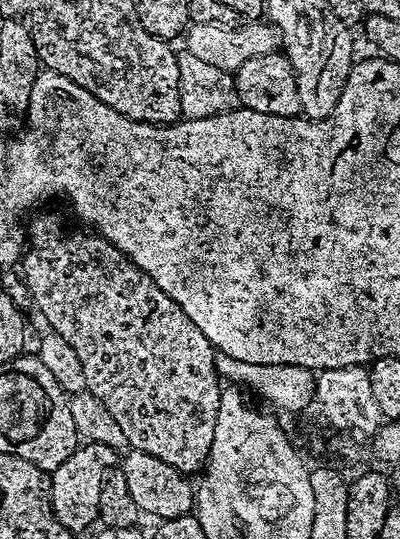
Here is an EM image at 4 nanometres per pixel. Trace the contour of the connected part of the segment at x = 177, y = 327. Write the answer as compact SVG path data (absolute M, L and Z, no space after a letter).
M40 213L36 214L38 217L30 225L28 222L27 248L19 262L20 276L23 278L25 286L29 288L29 295L35 309L37 305L38 311L45 316L45 321L49 324L46 326L52 332L63 335L63 339L67 339L67 343L71 343L75 355L79 355L79 363L83 363L85 389L94 393L99 399L99 403L103 403L103 407L107 407L107 411L111 411L111 419L115 419L115 423L119 423L126 442L134 450L153 455L157 459L163 460L164 463L169 463L171 467L177 468L183 474L200 474L204 470L205 462L209 460L211 443L215 439L215 423L219 415L223 388L222 378L217 371L217 353L213 344L209 342L207 335L203 335L203 331L199 331L199 327L195 327L195 323L191 323L191 319L187 319L183 307L179 307L179 303L175 303L175 299L171 299L171 295L167 295L167 291L163 291L163 287L159 287L159 283L155 283L155 279L151 279L151 275L147 275L130 257L123 251L119 251L119 247L112 245L107 238L102 237L96 231L68 233L67 230L61 229L61 221L55 214Z

